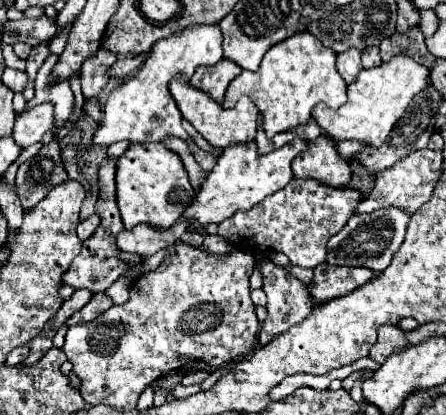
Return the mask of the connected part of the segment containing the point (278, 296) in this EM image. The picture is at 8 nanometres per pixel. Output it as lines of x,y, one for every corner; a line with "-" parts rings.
268,259
268,261
262,263
260,269
262,269
262,275
264,275
264,285
262,285
262,289
264,289
266,297
268,297
268,305
266,305
268,317
266,317
266,321
264,321
262,327
260,327
258,343
260,343
260,345
266,345
266,343
270,343
276,335
286,333
292,325
296,325
296,323
300,323
302,319
306,319
306,317
310,315
314,303
312,303
312,299
310,299
308,287
306,287
300,279
296,279
290,271
286,271
286,267
280,267
280,265
276,265
274,261

